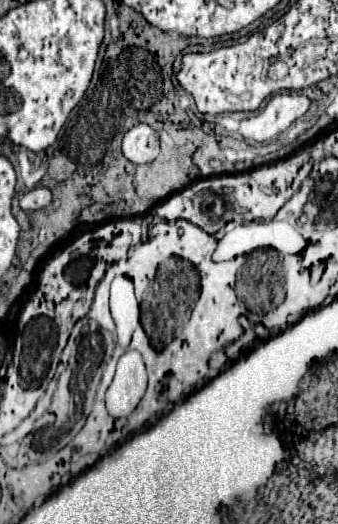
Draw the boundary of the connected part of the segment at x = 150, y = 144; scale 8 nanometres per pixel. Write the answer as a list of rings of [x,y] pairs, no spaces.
[[[147,124],[133,126],[123,136],[123,154],[133,164],[147,164],[159,156],[159,136]]]

